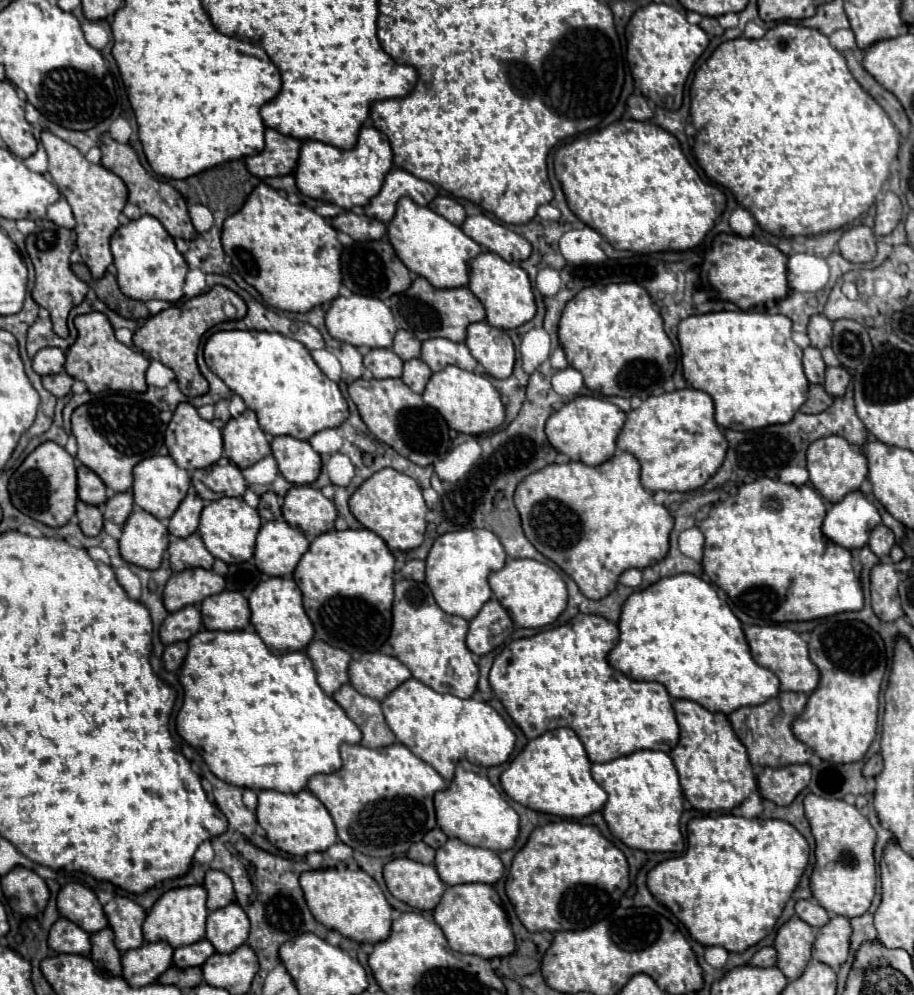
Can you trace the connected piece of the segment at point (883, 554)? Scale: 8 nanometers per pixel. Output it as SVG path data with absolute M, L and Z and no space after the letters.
M879 524L879 526L871 532L871 536L869 536L869 548L871 548L871 552L877 554L879 558L887 558L889 552L891 552L891 548L893 548L893 544L895 544L893 532L891 532L887 526L883 526L883 524Z

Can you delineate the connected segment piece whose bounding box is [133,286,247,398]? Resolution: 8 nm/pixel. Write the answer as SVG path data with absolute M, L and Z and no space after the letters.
M215 286L215 288L211 288L205 294L199 294L199 296L191 298L191 300L183 300L183 302L173 304L167 310L155 314L155 316L149 316L145 320L145 324L139 326L135 330L135 334L133 334L135 348L139 348L141 352L147 352L153 360L159 360L161 364L165 364L167 368L171 368L175 372L175 380L177 380L181 392L187 398L201 396L201 394L205 394L209 390L207 380L201 376L201 372L197 368L195 356L197 356L197 348L199 348L199 342L201 342L201 336L211 326L227 320L227 316L223 314L223 304L225 302L231 302L235 306L239 318L243 318L247 314L245 302L233 290L229 290L225 286Z

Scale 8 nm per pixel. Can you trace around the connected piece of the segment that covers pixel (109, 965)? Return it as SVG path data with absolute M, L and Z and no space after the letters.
M111 928L91 934L91 962L101 966L109 976L121 976L121 954L113 944Z

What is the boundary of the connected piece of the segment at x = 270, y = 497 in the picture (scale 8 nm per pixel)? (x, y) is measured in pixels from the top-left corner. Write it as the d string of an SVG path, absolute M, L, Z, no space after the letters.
M265 492L261 496L257 512L259 512L261 520L265 520L265 522L279 520L281 518L281 508L279 508L279 502L277 502L277 494L275 492Z

